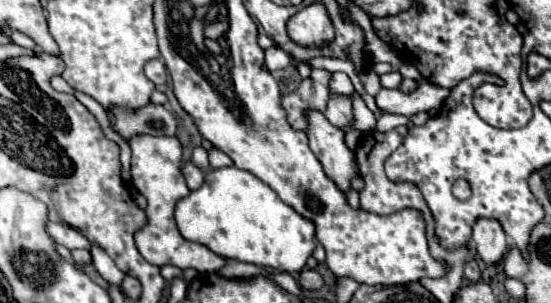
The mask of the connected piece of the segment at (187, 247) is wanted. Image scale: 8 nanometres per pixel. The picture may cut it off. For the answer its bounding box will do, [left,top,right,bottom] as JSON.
[129,134,225,272]

